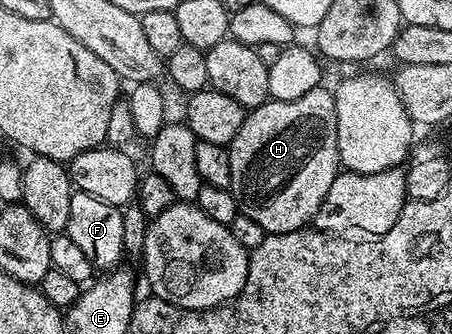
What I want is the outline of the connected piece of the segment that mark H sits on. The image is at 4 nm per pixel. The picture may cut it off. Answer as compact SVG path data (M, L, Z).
M320 84L313 88L313 92L305 92L305 96L297 100L268 100L254 107L244 117L241 128L237 128L237 136L233 136L231 145L227 147L227 155L231 173L229 189L239 201L243 216L256 221L266 235L288 234L304 229L314 219L333 180L341 173L334 93Z

